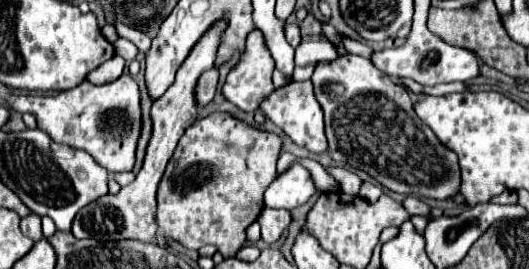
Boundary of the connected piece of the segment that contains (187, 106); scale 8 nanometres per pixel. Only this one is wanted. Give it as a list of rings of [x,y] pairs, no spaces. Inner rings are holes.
[[[221,19],[213,23],[213,27],[197,41],[197,45],[191,49],[189,57],[183,61],[183,65],[177,71],[175,83],[159,97],[151,107],[153,117],[153,135],[147,147],[147,155],[143,161],[141,171],[137,173],[135,181],[127,187],[121,187],[119,193],[103,195],[97,201],[89,203],[81,213],[77,213],[73,221],[73,235],[77,239],[101,239],[101,241],[119,241],[119,239],[135,239],[141,243],[157,243],[157,225],[155,225],[155,193],[159,179],[165,171],[167,161],[171,159],[177,141],[185,133],[185,129],[197,119],[197,101],[195,101],[195,85],[203,71],[211,69],[215,65],[217,47],[221,43],[221,35],[227,29],[227,21]],[[115,211],[119,217],[115,217]]]

